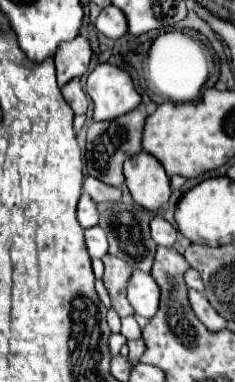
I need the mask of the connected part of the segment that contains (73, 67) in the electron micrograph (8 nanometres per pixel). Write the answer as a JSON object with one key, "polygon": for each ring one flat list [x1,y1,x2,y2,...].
{"polygon":[[76,35,72,41,60,43,54,59,56,59,58,85,62,87,64,83,68,83,68,79,74,79,86,73,92,59,92,49,88,39,82,35]]}

